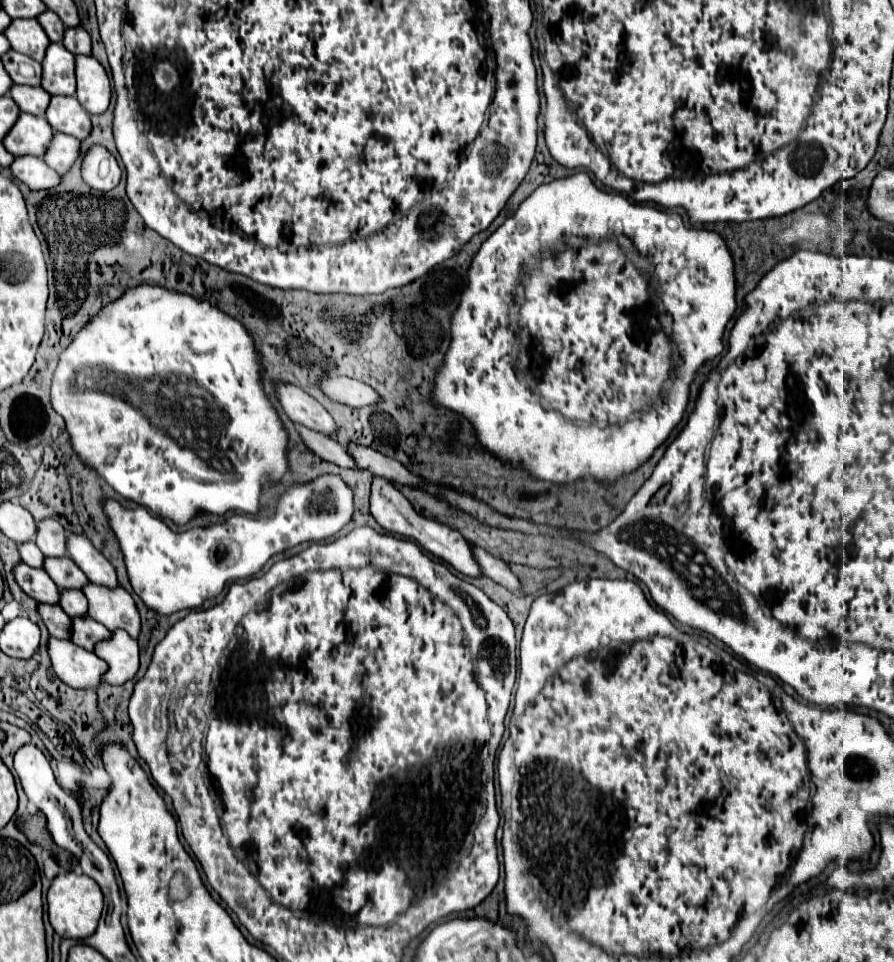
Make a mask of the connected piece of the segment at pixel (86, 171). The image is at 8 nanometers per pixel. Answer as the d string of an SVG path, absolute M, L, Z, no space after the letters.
M94 145L82 163L82 179L98 191L110 191L120 183L122 169L118 167L118 161L112 153L108 153L104 147Z

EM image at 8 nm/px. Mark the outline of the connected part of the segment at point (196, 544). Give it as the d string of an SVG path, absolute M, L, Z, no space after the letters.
M320 475L312 483L294 485L294 489L288 489L280 497L272 517L256 519L256 517L248 517L248 515L232 515L228 519L228 523L216 523L208 529L194 527L194 529L188 529L182 533L170 531L170 527L164 521L150 515L148 509L144 509L144 507L124 509L118 501L108 499L104 509L106 509L106 515L110 519L110 525L116 533L116 537L120 541L134 591L142 597L142 601L150 609L158 611L160 615L170 615L170 613L176 613L182 609L200 607L206 599L216 597L226 583L238 581L238 579L248 579L254 573L258 573L272 555L282 553L302 541L318 541L318 539L336 535L352 519L352 513L354 513L352 489L336 475Z

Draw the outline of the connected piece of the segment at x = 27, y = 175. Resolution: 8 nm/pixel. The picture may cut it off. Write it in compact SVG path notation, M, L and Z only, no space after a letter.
M24 155L24 157L16 157L16 161L10 165L12 175L26 183L30 189L40 191L40 189L52 189L56 185L60 185L60 175L50 169L42 157L32 157L32 155Z

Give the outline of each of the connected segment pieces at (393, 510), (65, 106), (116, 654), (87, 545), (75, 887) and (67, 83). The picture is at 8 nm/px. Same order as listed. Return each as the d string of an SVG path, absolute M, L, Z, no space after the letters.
M374 477L374 483L372 483L372 497L370 497L370 511L374 515L374 519L386 529L386 531L392 531L392 533L398 533L398 535L404 535L408 539L416 539L426 551L434 553L436 557L444 559L446 563L450 563L456 571L464 573L464 575L470 575L470 577L478 577L480 575L480 569L478 569L478 563L474 561L472 557L472 551L468 547L468 541L456 531L456 529L450 529L438 521L430 521L430 519L424 519L422 515L418 515L414 511L414 507L410 505L410 501L384 477Z
M52 97L46 119L54 131L72 135L80 141L84 141L92 133L90 115L84 111L76 97Z
M122 629L112 633L112 639L96 645L96 655L108 663L108 673L104 681L110 685L124 685L132 679L140 667L138 643Z
M70 535L68 537L68 555L72 561L86 573L90 583L104 585L104 587L118 587L118 575L114 565L98 553L98 549L88 541L84 535Z
M72 871L60 873L48 889L48 917L54 931L60 937L74 937L74 939L90 937L98 927L102 901L104 901L102 891L94 879L90 879L88 875L76 875Z
M50 43L42 67L42 87L50 95L76 95L74 55L62 43Z

